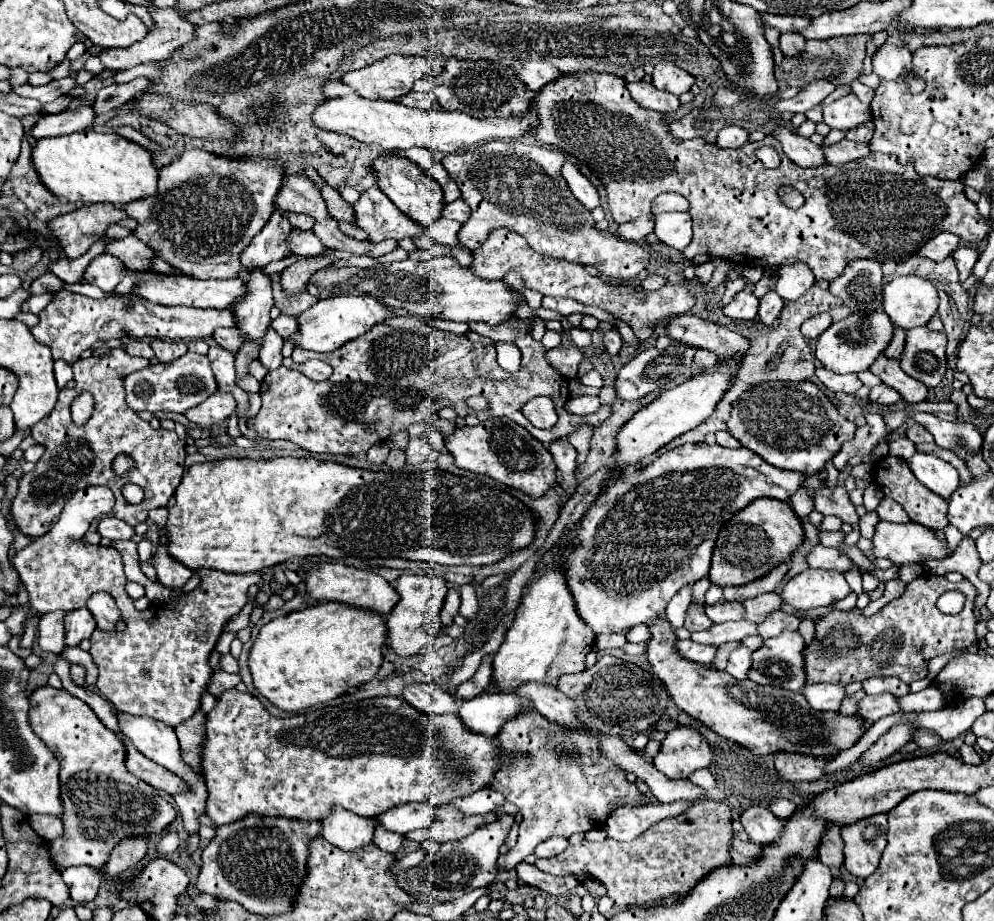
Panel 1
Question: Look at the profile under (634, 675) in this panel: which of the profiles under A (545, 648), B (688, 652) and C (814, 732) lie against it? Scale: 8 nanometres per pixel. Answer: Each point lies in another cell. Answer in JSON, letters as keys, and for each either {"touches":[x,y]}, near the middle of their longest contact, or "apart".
{"A":{"touches":[569,674]},"B":"apart","C":{"touches":[663,686]}}

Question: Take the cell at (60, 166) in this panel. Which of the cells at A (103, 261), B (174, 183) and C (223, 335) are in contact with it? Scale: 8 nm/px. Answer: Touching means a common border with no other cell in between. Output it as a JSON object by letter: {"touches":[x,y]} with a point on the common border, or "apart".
{"A":"apart","B":{"touches":[150,196]},"C":"apart"}

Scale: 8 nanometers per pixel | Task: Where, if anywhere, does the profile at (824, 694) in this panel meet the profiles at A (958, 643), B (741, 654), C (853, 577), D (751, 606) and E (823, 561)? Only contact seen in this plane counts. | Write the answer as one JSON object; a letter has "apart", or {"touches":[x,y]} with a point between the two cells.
{"A":{"touches":[826,682]},"B":"apart","C":"apart","D":"apart","E":"apart"}

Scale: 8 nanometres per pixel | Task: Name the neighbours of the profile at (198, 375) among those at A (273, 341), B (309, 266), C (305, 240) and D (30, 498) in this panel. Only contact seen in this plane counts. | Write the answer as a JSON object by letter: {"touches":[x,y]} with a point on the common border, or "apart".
{"A":"apart","B":"apart","C":"apart","D":{"touches":[125,391]}}

